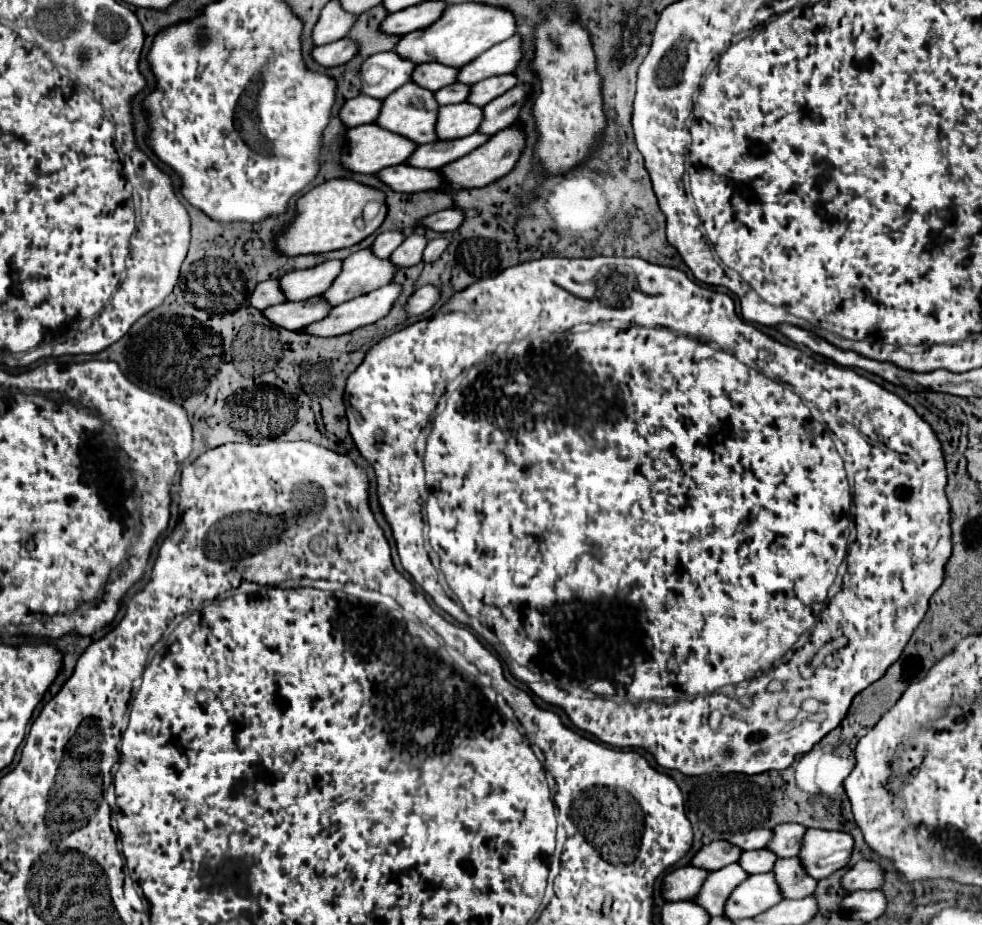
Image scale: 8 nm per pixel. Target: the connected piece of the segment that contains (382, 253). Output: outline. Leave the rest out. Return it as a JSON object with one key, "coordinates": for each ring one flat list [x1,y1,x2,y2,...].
{"coordinates":[[389,230,389,232,381,232,375,242,373,242,373,250,375,250,375,256,379,258,389,258,393,254,393,250,405,240,403,232,399,230]]}

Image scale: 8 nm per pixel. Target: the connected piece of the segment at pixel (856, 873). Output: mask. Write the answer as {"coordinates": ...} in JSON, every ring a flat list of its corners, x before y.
{"coordinates":[[861,860,843,876,843,888,847,888,847,892,873,890,881,888,883,880,885,880,885,870,879,862]]}

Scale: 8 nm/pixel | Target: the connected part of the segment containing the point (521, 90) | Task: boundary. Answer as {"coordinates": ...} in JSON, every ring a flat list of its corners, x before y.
{"coordinates":[[517,84,515,88,507,90,499,98,491,100,483,110,485,110,485,120,479,128,483,134,495,134,497,130,503,130,511,126,521,108,523,108,523,96,529,94,529,84]]}

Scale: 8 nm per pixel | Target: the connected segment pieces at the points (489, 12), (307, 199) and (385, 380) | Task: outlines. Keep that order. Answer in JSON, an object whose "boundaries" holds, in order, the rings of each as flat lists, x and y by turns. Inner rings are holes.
{"boundaries":[[[463,2,449,6,447,12,443,12,443,16,429,28,405,34,403,40,399,40,399,48,395,48,395,52,407,56,407,60,415,60,417,64,435,60,447,66,461,68,463,64,469,64,471,60,479,58,495,44,511,38,515,30,517,30,517,20,511,10,493,4]],[[333,178,315,186,305,196,297,200,297,218,285,230,283,236,277,238,279,248,283,248,289,256,293,254,321,254,331,250,349,248,359,244,369,234,373,234,385,220,387,206,385,202,370,201,375,198,385,198,385,192,359,184,353,178],[363,206,364,208,363,211]],[[553,256,553,258,541,258,541,260,529,260,529,262,523,262,523,264,519,264,519,266,515,266,515,268,507,268,507,270,503,270,503,272,501,272,501,274,497,274,497,276,493,276,493,278,485,278,485,280,479,280,479,282,475,282,475,284,471,284,471,286,469,286,469,288,465,288,465,290,463,290,463,292,457,292,457,294,455,294,455,296,453,296,453,298,451,298,451,300,449,300,449,302,445,302,445,304,443,304,443,306,441,306,441,308,439,308,439,310,437,310,437,312,435,312,435,314,433,314,433,316,431,316,431,318,423,318,423,320,419,320,419,322,415,322,415,324,411,324,411,326,407,326,407,328,403,328,403,330,399,330,399,332,395,332,395,334,391,334,391,336,387,336,387,338,385,338,385,340,381,340,381,342,379,342,379,344,375,344,375,346,373,346,373,348,371,348,371,352,367,352,367,356,365,356,365,360,363,360,363,364,361,364,361,366,359,366,359,368,357,368,357,370,355,370,355,374,351,374,351,376,349,376,349,380,347,380,347,390,345,390,345,398,347,398,347,400,345,400,345,404,347,404,347,418,349,418,349,432,351,432,351,436,353,436,353,440,355,440,355,444,357,444,357,448,359,448,359,452,361,452,361,454,363,454,363,456,365,456,365,458,367,458,367,460,369,460,369,462,371,462,371,464,373,464,373,468,375,468,375,472,377,472,377,494,379,494,379,504,381,504,381,508,383,508,383,514,385,514,385,518,387,518,387,522,389,522,389,524,391,524,391,530,393,530,393,536,395,536,395,542,397,542,397,552,399,552,399,558,401,558,401,566,403,566,403,568,405,568,405,570,407,570,407,572,409,572,409,574,411,574,411,576,413,576,413,578,415,578,415,582,417,582,417,584,419,584,419,586,421,586,421,588,423,588,423,590,425,590,425,592,427,592,427,594,429,594,429,596,431,596,431,598,433,598,433,600,435,600,435,604,437,604,437,606,439,606,439,608,443,608,443,610,445,610,445,612,447,612,447,614,451,614,451,616,453,616,453,618,455,618,455,620,457,620,457,622,461,622,461,624,467,624,467,626,471,626,471,628,473,628,473,630,475,630,475,632,479,632,479,634,481,634,481,636,483,636,483,638,489,638,489,632,487,632,487,628,489,628,489,630,491,630,491,632,493,632,493,634,495,634,495,636,497,636,497,638,499,638,499,642,501,642,501,644,503,644,503,646,505,646,505,650,507,650,507,652,509,652,509,656,511,656,511,658,513,658,513,660,517,660,517,662,519,662,519,664,525,664,525,666,527,666,527,668,531,668,531,670,533,670,533,672,539,672,539,673,538,673,538,674,540,674,540,673,541,673,541,674,543,674,543,676,545,676,545,679,544,679,544,677,534,677,534,675,535,675,535,674,531,674,531,672,530,672,530,674,528,674,528,678,530,678,530,680,529,680,529,681,528,681,528,684,526,684,526,685,527,685,527,686,528,686,528,685,529,685,529,688,531,688,531,690,533,690,533,692,535,692,535,694,537,694,537,696,539,696,539,698,543,698,543,700,545,700,545,702,549,702,549,704,555,704,555,706,561,706,561,708,563,708,563,710,565,710,565,712,567,712,567,714,569,714,569,718,571,718,571,722,573,722,573,724,575,724,575,726,577,726,577,728,579,728,579,730,585,730,585,732,591,732,591,734,593,734,593,736,597,736,597,738,599,738,599,740,601,740,601,742,607,742,607,744,611,744,611,746,617,746,617,748,645,748,645,750,649,750,649,752,651,752,651,754,653,754,653,756,655,756,655,760,657,760,657,764,659,764,659,766,663,766,663,768,669,768,669,770,679,770,679,772,683,772,683,774,687,774,687,776,701,776,701,774,711,774,711,772,721,772,721,774,727,774,727,772,743,772,743,774,759,774,759,772,767,772,767,770,785,770,785,768,787,768,787,766,789,766,789,764,791,764,791,762,793,762,793,758,795,758,795,756,797,756,797,754,803,754,803,752,809,752,809,750,811,750,811,748,813,748,813,746,815,746,815,744,817,744,817,742,819,742,819,740,821,740,821,738,823,738,823,736,825,736,825,734,829,734,829,732,831,732,831,730,833,730,833,728,837,728,837,726,839,726,839,724,841,724,841,720,843,720,843,718,845,718,845,714,847,714,847,710,849,710,849,706,851,706,851,700,853,700,853,698,855,698,855,696,857,696,857,694,859,694,859,692,861,692,861,690,865,690,865,688,867,688,867,686,869,686,869,684,873,684,873,682,875,682,875,680,879,680,879,678,881,678,881,676,883,676,883,674,885,674,885,672,887,672,887,668,889,668,889,666,891,666,891,664,893,664,893,662,895,662,895,660,897,660,897,658,899,658,899,656,901,656,901,652,903,652,903,648,905,648,905,644,907,644,907,642,909,642,909,638,911,638,911,634,913,634,913,630,915,630,915,628,917,628,917,624,919,624,919,622,921,622,921,620,923,620,923,616,925,616,925,612,927,612,927,604,929,604,929,598,931,598,931,594,933,594,933,592,935,592,935,590,937,590,937,588,939,588,939,584,941,584,941,582,943,582,943,566,945,566,945,562,947,562,947,556,949,556,949,554,951,554,951,540,949,540,949,538,951,538,951,528,949,528,949,502,947,502,947,496,945,496,945,484,947,484,947,470,945,470,945,460,943,460,943,452,941,452,941,446,939,446,939,440,937,440,937,436,935,436,935,432,933,432,933,430,931,430,931,426,929,426,929,424,927,424,927,422,923,422,923,420,921,420,921,416,919,416,919,414,917,414,917,412,915,412,915,410,913,410,913,408,911,408,911,406,909,406,909,404,905,404,905,402,903,402,903,400,901,400,901,398,899,398,899,396,895,396,895,394,893,394,893,392,889,392,889,390,885,390,885,388,881,388,881,386,879,386,879,384,875,384,875,382,873,382,873,380,869,380,869,378,865,378,865,376,859,376,859,374,857,374,857,372,855,372,855,370,851,370,851,368,845,368,845,366,839,366,839,364,833,364,833,362,820,362,820,361,817,361,817,360,815,360,815,358,811,358,811,356,809,356,809,354,805,354,805,351,804,351,804,350,802,350,802,349,801,349,801,348,799,348,799,347,797,347,797,346,794,346,794,345,792,345,792,346,791,346,791,345,787,345,787,344,783,344,783,343,781,343,781,342,777,342,777,340,773,340,773,338,771,338,771,336,767,336,767,334,763,334,763,332,761,332,761,330,757,330,757,328,755,328,755,326,753,326,753,324,749,324,749,322,745,322,745,320,743,320,743,318,741,318,741,316,739,316,739,314,737,314,737,312,735,312,735,302,733,302,733,298,731,298,731,296,727,296,727,294,723,294,723,292,713,292,713,290,709,290,709,288,703,288,703,286,699,286,699,284,697,284,697,282,691,282,691,280,689,280,689,278,687,278,687,274,685,274,685,272,681,272,681,270,677,270,677,268,669,268,669,266,657,266,657,264,651,264,651,262,647,262,647,260,641,260,641,258,607,258,607,256,595,256,595,258,557,258,557,256],[705,342,715,342,715,344,717,344,717,346,721,346,721,348,723,348,723,350,715,350,715,348,713,348,713,346,709,346,709,344,705,344],[585,370,595,370,595,380,581,380,581,374,585,374],[466,371,467,371,467,376,465,376,465,380,463,380,463,384,465,384,465,382,467,382,467,386,465,386,465,390,463,390,463,392,457,392,457,394,453,394,453,396,451,396,451,400,449,400,449,404,447,404,447,410,445,410,445,412,443,412,443,414,439,414,439,416,435,416,435,418,433,418,433,422,432,422,432,421,431,421,431,416,433,416,433,412,435,412,435,408,437,408,437,402,439,402,439,400,441,400,441,396,443,396,443,394,445,394,445,388,447,388,447,384,449,384,449,380,453,380,453,378,455,378,455,376,459,376,459,375,460,375,460,374,461,374,461,373,462,373,462,372,466,372],[427,424,430,424,430,425,432,425,432,424,433,424,433,432,431,432,431,438,428,438,428,441,427,441,427,445,426,445,426,450,425,450,425,455,424,455,424,458,422,458,422,459,421,459,421,458,420,458,420,457,419,457,419,456,418,456,418,459,417,459,417,450,415,450,415,444,416,444,416,442,417,442,417,440,418,440,418,438,419,438,419,436,420,436,420,433,421,433,421,430,423,430,423,428,425,428,425,426,427,426],[847,475,855,475,855,484,853,484,853,488,852,488,852,485,850,485,850,484,849,484,849,482,848,482,848,480,847,480],[415,483,426,483,426,484,427,484,427,486,428,486,428,490,429,490,429,498,427,498,427,500,426,500,426,502,425,502,425,513,426,513,426,521,427,521,427,524,429,524,429,542,431,542,431,546,433,546,433,540,437,540,437,544,435,544,435,548,437,548,437,552,439,552,439,556,441,556,441,570,443,570,443,574,445,574,445,578,447,578,447,582,449,582,449,586,451,586,451,588,453,588,453,592,455,592,455,596,457,596,457,600,459,600,459,602,461,602,461,604,463,604,463,606,461,606,461,604,457,604,457,602,455,602,455,600,453,600,453,598,451,598,451,596,449,596,449,594,447,594,447,592,445,592,445,590,443,590,443,586,441,586,441,584,439,584,439,576,437,576,437,574,439,574,439,572,437,572,437,568,435,568,435,566,433,566,433,564,431,564,431,558,429,558,429,554,427,554,427,550,425,550,425,542,423,542,423,528,425,528,425,522,423,522,423,514,421,514,421,510,423,510,423,500,421,500,421,494,419,494,419,490,417,490,417,486,415,486],[852,489,853,489,853,516,855,516,855,530,857,530,857,538,855,538,855,542,851,542,851,544,849,544,849,552,847,552,847,524,850,524,850,520,849,520,849,518,848,518,848,512,849,512,849,509,850,509,850,507,851,507,851,503,852,503],[843,552,847,552,847,572,845,572,845,576,843,576,843,586,841,586,841,592,839,592,839,594,837,594,837,596,835,596,835,598,831,598,831,602,829,602,829,606,827,606,827,604,828,604,828,599,827,599,827,600,826,600,826,601,825,601,825,598,827,598,827,590,829,590,829,586,831,586,831,584,833,584,833,580,835,580,835,574,837,574,837,568,839,568,839,564,841,564,841,560,843,560],[523,596,535,596,535,604,523,604],[823,602,825,602,825,604,824,604,824,608,825,608,825,607,826,607,826,606,827,606,827,610,825,610,825,612,823,612,823,614,821,614,821,618,819,618,819,624,817,624,817,626,821,626,821,630,827,630,827,632,829,632,829,634,831,634,831,636,829,636,829,638,827,638,827,642,825,642,825,644,827,644,827,652,823,652,823,658,821,658,821,660,819,660,819,664,817,664,817,666,815,666,815,672,813,672,813,676,809,676,809,678,803,678,803,676,801,676,801,674,799,674,799,666,797,666,797,664,795,664,795,662,787,662,787,664,781,664,781,666,779,666,779,668,771,668,771,666,773,666,773,664,775,664,775,662,777,662,777,660,779,660,779,658,781,658,781,656,783,656,783,654,785,654,785,652,787,652,787,650,789,650,789,648,791,648,791,646,793,646,793,644,795,644,795,642,797,642,797,638,799,638,799,636,801,636,801,634,803,634,803,632,805,632,805,630,809,630,809,628,811,628,811,626,813,626,813,624,815,624,815,618,817,618,817,614,819,614,819,612,821,612,821,606,823,606],[539,612,551,612,551,618,539,618],[853,630,857,630,857,632,859,632,859,634,861,634,861,632,863,632,863,636,861,636,861,638,859,638,859,636,855,636,855,634,851,634,851,636,849,636,849,632,853,632],[617,658,619,658,619,672,613,672,613,674,611,674,611,680,609,680,609,678,607,678,607,676,605,676,605,678,601,678,601,674,607,674,607,672,609,672,609,668,599,668,599,666,601,666,601,664,603,664,603,662,609,662,609,664,613,664,613,662,617,662],[561,674,565,674,565,676,569,676,569,678,575,678,575,680,581,680,581,682,587,682,587,684,593,684,593,682,597,682,597,685,596,685,596,688,595,688,595,687,594,687,594,688,593,688,593,686,592,686,592,688,591,688,591,693,590,693,590,695,589,695,589,694,585,694,585,688,582,688,582,686,574,686,574,682,571,682,571,680,559,680,559,678,561,678],[773,678,777,678,777,680,781,680,781,682,783,682,783,690,781,690,781,692,775,692,775,694,771,694,771,692,767,692,767,684,769,684,769,680,773,680],[743,680,749,680,749,684,747,684,747,688,745,688,745,692,743,692,743,694,749,694,749,696,751,696,751,698,753,698,753,704,751,704,751,706,747,706,747,708,745,708,745,706,739,706,739,704,737,704,737,702,735,702,735,700,731,700,731,698,729,698,729,696,723,696,723,694,717,694,717,692,715,692,715,690,717,690,717,688,721,688,721,686,727,686,727,684,739,684,739,682,743,682],[807,698,815,698,815,700,819,700,819,714,821,714,821,712,823,712,823,718,821,718,821,720,817,720,817,722,815,722,815,720,809,720,809,718,817,718,817,714,815,714,815,716,807,716,807,718,805,718,805,720,801,720,801,722,795,722,795,724,787,724,787,722,779,722,779,718,777,718,777,708,779,708,779,706,801,706,801,702,803,702,803,700,807,700],[713,710,723,710,723,712,725,712,725,714,723,714,723,718,721,718,721,722,719,722,719,726,715,726,715,728,713,728,713,726,711,726,711,724,709,724,709,716,711,716,711,712,713,712]]]}

